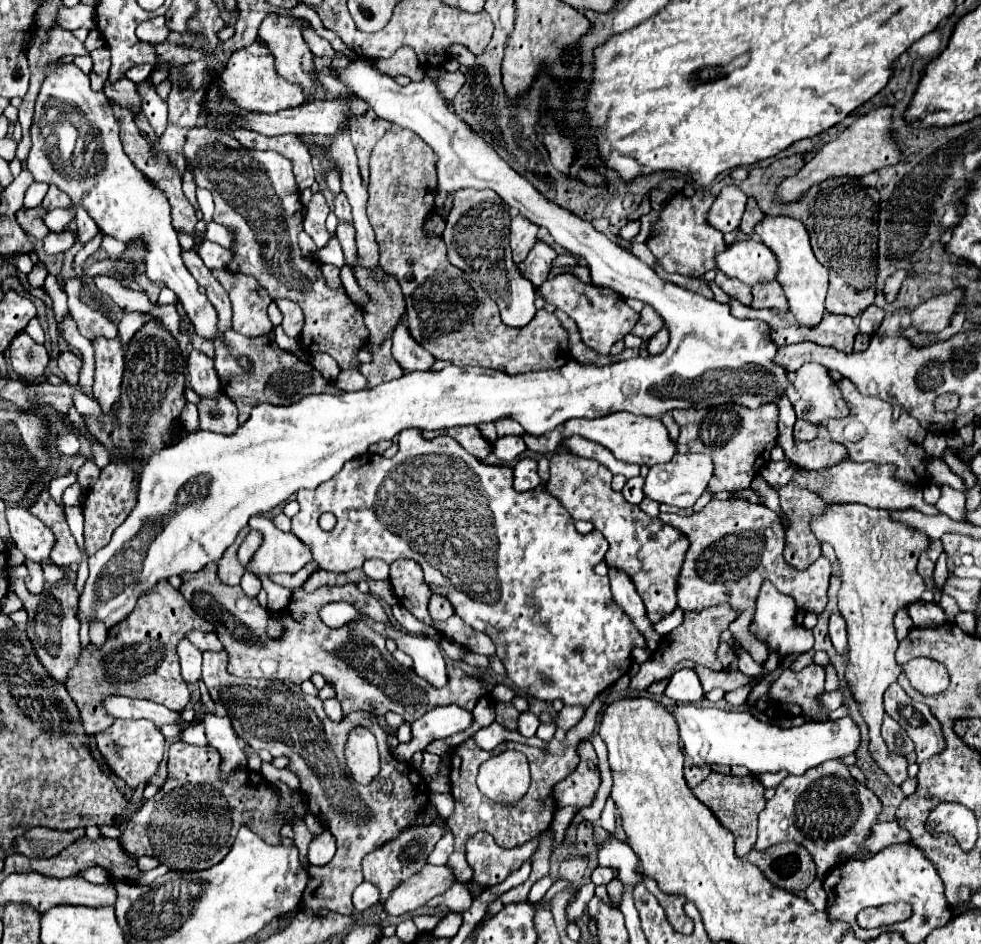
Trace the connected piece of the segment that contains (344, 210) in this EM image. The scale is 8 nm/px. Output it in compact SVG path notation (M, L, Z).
M337 193L335 199L333 199L333 203L335 203L335 215L337 215L337 219L339 219L339 221L351 221L349 201L347 201L345 193Z

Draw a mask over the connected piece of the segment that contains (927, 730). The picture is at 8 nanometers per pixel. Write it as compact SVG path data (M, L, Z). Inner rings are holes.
M893 683L883 695L885 713L891 715L913 739L917 763L921 765L929 757L935 757L945 749L945 737L941 733L941 723L933 717L925 703L917 703L907 697L907 693Z

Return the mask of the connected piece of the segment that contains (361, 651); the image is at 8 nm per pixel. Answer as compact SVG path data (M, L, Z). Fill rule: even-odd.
M205 565L205 569L197 573L185 573L181 575L181 579L183 585L179 591L183 593L183 597L201 617L215 625L215 633L229 653L227 671L231 675L289 681L301 685L313 673L321 673L325 681L335 689L335 697L343 707L343 715L349 715L357 709L369 709L375 715L385 715L393 711L403 715L409 723L413 723L419 715L437 705L455 703L471 711L477 699L485 693L477 675L465 675L461 669L455 669L451 665L449 683L441 691L425 685L425 681L419 679L413 669L403 667L393 659L393 655L385 647L387 639L379 633L373 633L369 625L329 629L321 621L319 611L327 603L335 601L353 603L355 609L361 609L361 613L365 613L365 617L373 617L373 621L385 621L391 625L381 603L371 593L361 593L353 583L333 589L317 589L313 593L295 589L289 605L279 613L271 613L269 609L263 609L257 599L247 597L241 587L221 583L221 579L217 577L217 565ZM271 617L277 617L281 621L281 637L267 635L267 623Z

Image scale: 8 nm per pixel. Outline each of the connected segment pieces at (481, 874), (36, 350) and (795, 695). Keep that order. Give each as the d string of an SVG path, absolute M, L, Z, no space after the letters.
M485 831L475 833L467 841L467 863L473 867L473 881L483 887L499 885L511 871L517 871L539 849L541 835L517 849L501 849Z
M25 331L19 333L11 347L11 365L19 377L25 377L27 383L41 383L45 377L45 367L49 363L49 353L43 345L35 343Z
M807 665L801 671L785 669L779 679L769 687L767 697L775 705L799 705L805 719L827 719L827 713L821 711L819 697L825 693L825 667Z

